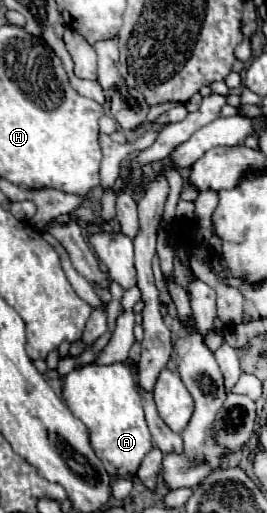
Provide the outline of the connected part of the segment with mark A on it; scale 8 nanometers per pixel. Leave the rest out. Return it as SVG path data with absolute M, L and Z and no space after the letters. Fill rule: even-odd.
M89 363L71 371L63 379L63 397L71 413L81 419L89 433L97 457L107 467L111 477L131 477L139 469L143 457L155 447L143 417L143 405L135 389L135 377L123 363L95 365Z

